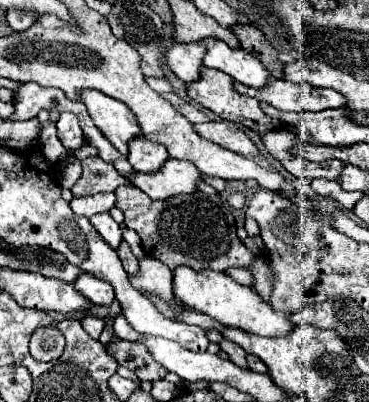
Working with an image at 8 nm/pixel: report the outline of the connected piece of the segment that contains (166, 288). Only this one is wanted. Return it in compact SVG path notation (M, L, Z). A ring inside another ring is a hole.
M152 256L144 257L143 267L135 277L129 280L138 291L148 291L158 295L164 301L170 301L172 295L172 271L164 265L158 263Z

